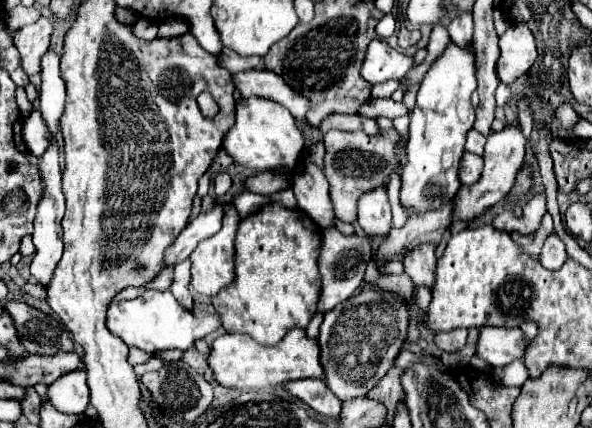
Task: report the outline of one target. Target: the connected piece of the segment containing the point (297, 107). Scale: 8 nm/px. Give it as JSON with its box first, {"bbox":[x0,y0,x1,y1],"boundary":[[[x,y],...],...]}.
{"bbox":[234,70,312,122],"boundary":[[[246,70],[234,74],[234,84],[240,90],[244,98],[258,96],[258,98],[268,98],[284,108],[290,110],[290,114],[302,122],[306,120],[306,112],[312,108],[312,102],[288,88],[288,84],[274,72],[270,70]]]}

